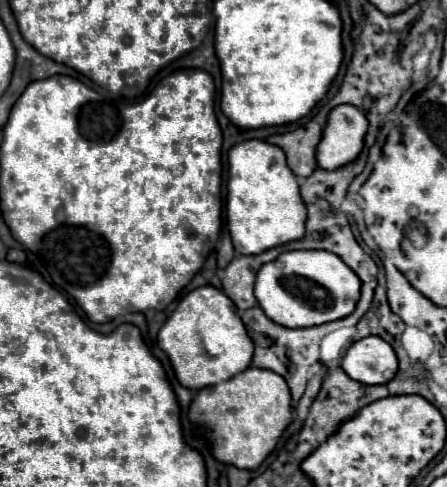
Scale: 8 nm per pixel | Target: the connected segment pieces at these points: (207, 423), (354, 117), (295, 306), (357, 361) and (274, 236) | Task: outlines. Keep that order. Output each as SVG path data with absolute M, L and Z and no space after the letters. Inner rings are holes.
M249 366L227 382L203 388L193 398L189 420L205 432L207 440L211 442L213 456L219 462L257 470L261 462L275 450L285 428L293 422L291 392L279 374Z
M337 106L327 120L317 162L323 170L337 170L357 160L367 134L367 118L355 106Z
M293 250L267 262L257 272L257 302L263 312L285 328L309 328L349 316L361 296L359 276L327 250Z
M379 336L357 340L343 356L341 368L357 382L375 386L387 384L399 370L399 360L391 344Z
M247 140L229 150L227 226L233 246L241 254L261 254L305 236L307 210L299 196L297 176L289 170L279 146L263 140Z

